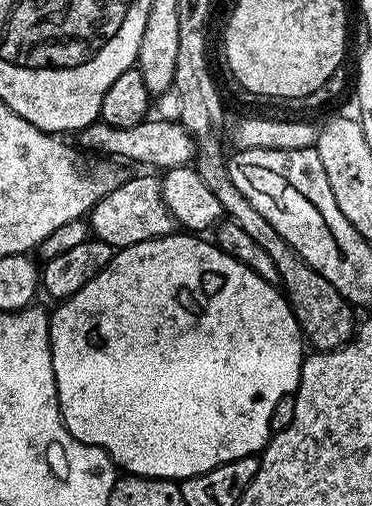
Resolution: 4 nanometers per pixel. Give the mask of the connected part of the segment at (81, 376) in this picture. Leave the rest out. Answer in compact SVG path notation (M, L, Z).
M172 233L160 239L141 241L137 245L118 248L115 256L77 293L62 300L54 312L50 312L51 356L54 377L57 381L57 397L65 429L73 433L77 441L101 449L115 462L120 472L140 475L146 479L170 479L182 481L209 473L217 465L237 461L241 457L259 455L273 434L271 418L283 398L294 396L299 387L299 378L305 358L305 336L299 329L299 322L291 312L291 304L276 284L267 283L257 273L253 273L241 261L229 257L214 242L205 240L195 233Z

